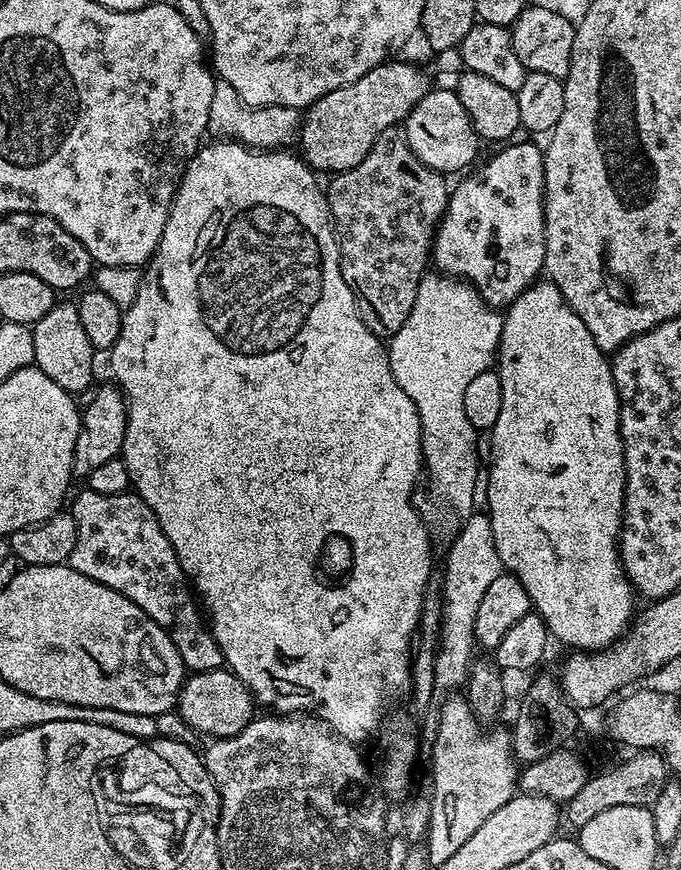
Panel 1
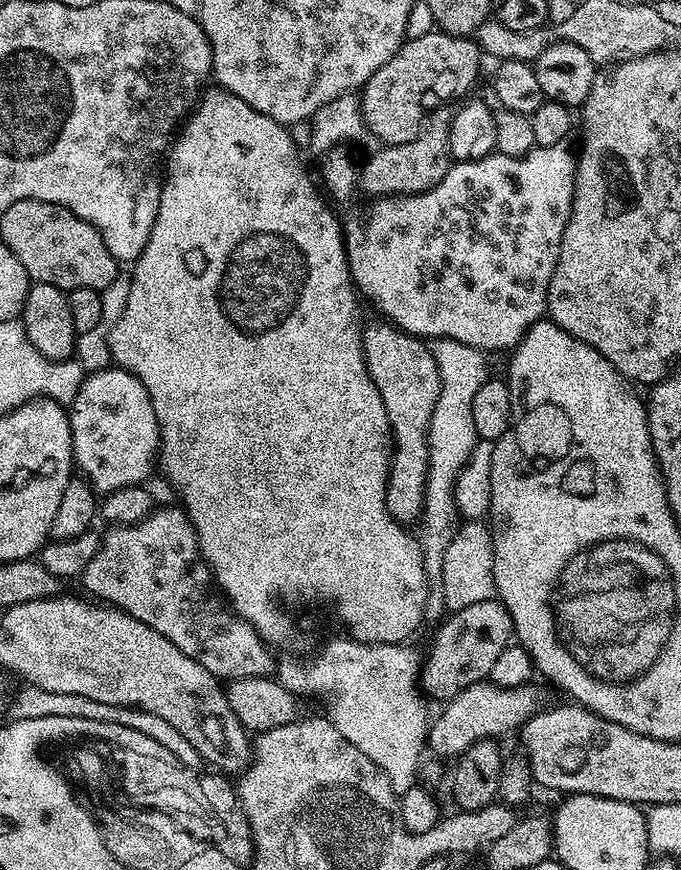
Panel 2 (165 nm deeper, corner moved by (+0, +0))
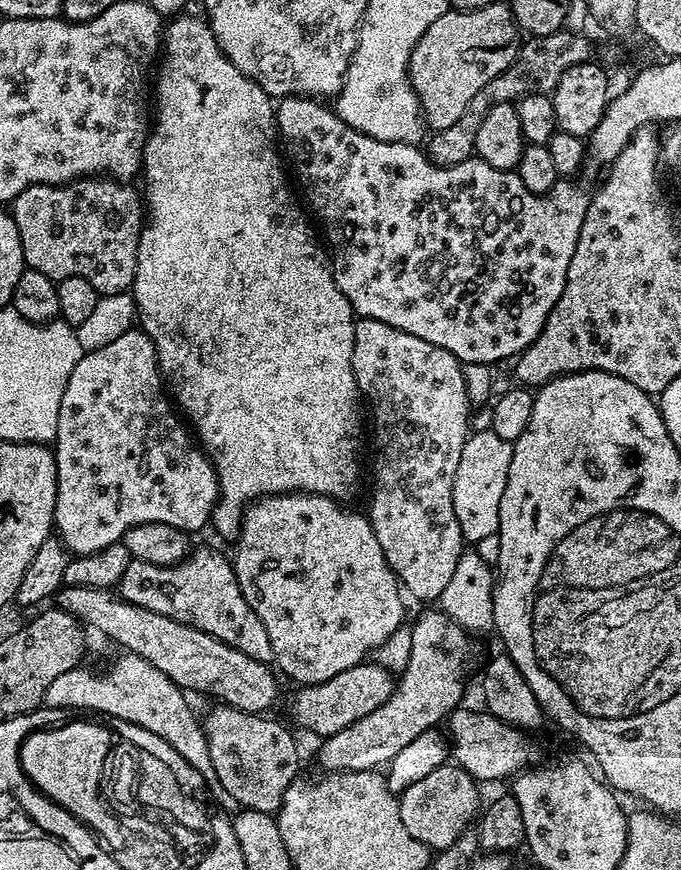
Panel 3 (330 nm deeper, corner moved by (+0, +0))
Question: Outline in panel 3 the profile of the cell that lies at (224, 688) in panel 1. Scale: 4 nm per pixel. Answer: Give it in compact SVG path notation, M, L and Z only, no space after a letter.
M356 664L350 670L342 670L342 674L334 674L334 678L326 678L326 682L297 687L292 696L292 720L317 738L333 736L338 730L346 730L346 726L358 722L358 718L374 714L374 710L392 696L393 687L394 676L382 665Z

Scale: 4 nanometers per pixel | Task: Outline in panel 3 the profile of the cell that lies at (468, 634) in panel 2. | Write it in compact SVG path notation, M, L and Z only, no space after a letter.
M444 611L424 612L416 620L412 628L412 637L408 640L408 661L404 664L404 673L395 681L392 696L374 710L374 714L366 714L366 718L358 718L346 730L338 730L338 734L323 737L320 748L320 764L325 773L329 772L370 772L386 766L408 743L414 742L418 734L431 732L443 725L448 717L461 707L464 696L464 675L468 672L468 651L472 644L468 641L469 633L464 627L456 624Z

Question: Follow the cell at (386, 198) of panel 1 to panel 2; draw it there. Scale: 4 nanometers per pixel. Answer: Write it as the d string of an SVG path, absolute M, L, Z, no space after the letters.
M448 106L436 107L440 108L433 107L425 115L420 135L410 142L377 147L377 152L365 162L364 168L362 164L358 172L358 184L363 191L365 188L369 192L369 197L412 196L415 192L425 192L438 186L438 182L446 178L450 167L448 135L454 112Z

